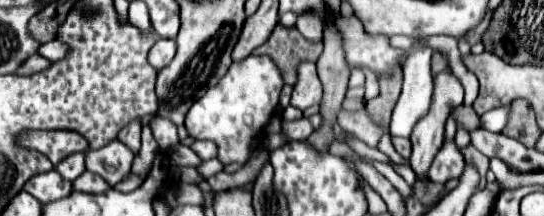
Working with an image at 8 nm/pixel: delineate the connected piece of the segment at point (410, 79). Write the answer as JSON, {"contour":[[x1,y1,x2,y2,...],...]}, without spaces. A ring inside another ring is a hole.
{"contour":[[415,45,411,59,403,65,403,91,391,115,391,135,409,137,419,117,427,113,433,93,431,55,429,47]]}

